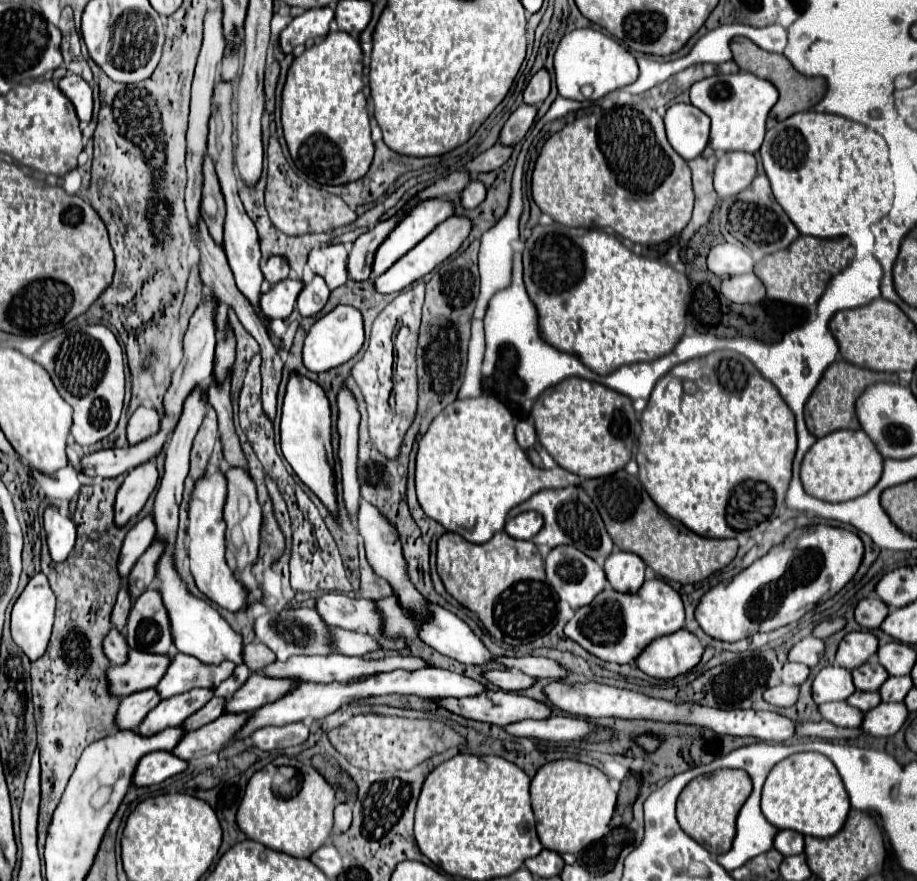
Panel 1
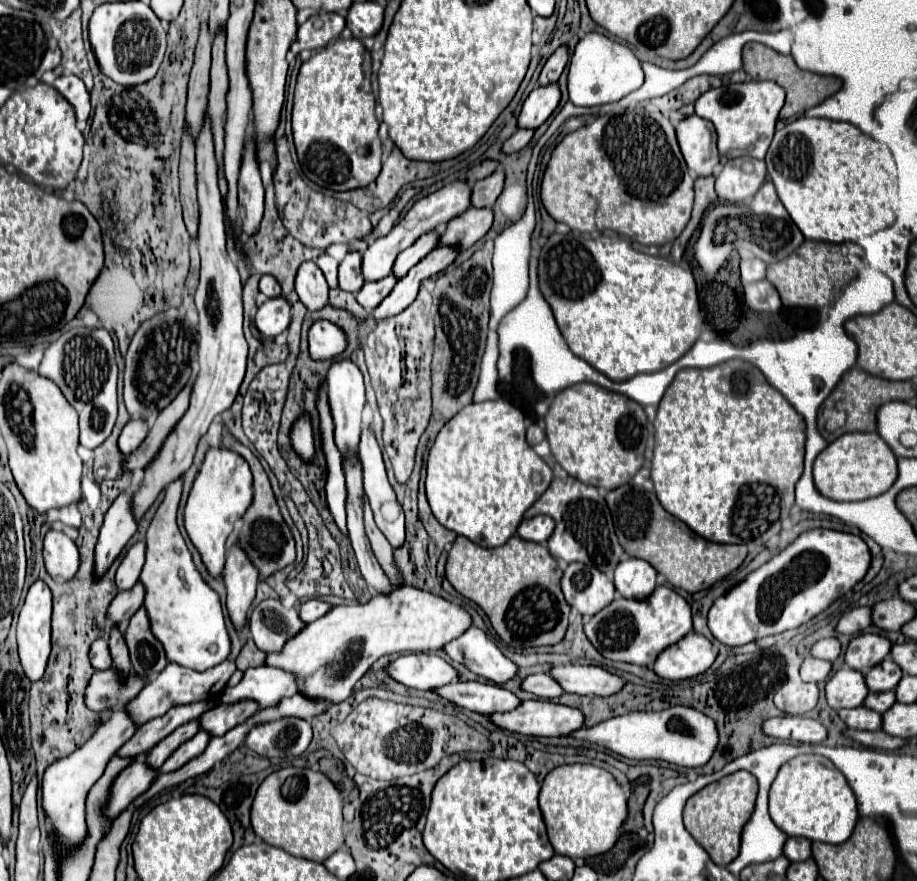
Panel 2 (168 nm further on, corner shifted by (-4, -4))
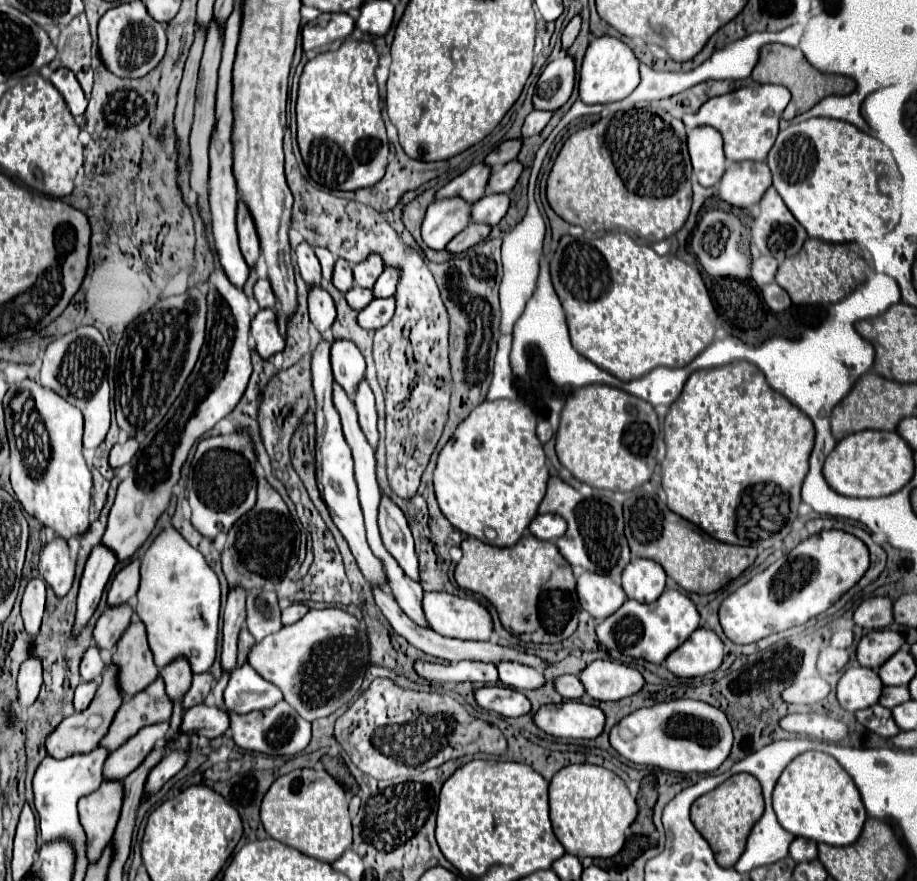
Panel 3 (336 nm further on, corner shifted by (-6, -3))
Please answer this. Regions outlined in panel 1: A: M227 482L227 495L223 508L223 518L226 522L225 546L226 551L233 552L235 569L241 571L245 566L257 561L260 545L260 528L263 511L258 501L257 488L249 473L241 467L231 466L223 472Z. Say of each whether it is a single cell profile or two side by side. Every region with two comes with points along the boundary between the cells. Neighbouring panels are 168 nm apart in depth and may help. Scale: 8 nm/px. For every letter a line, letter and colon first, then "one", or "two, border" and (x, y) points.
A: one

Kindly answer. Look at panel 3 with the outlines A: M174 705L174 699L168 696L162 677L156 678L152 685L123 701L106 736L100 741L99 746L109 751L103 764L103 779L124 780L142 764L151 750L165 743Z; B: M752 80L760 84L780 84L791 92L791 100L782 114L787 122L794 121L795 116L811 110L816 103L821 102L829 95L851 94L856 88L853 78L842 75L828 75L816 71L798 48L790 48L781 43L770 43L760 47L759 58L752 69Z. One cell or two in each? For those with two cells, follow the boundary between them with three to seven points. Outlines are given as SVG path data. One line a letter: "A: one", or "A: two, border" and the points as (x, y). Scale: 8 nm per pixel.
A: two, border (168, 721), (144, 725), (118, 747), (109, 752)
B: one

